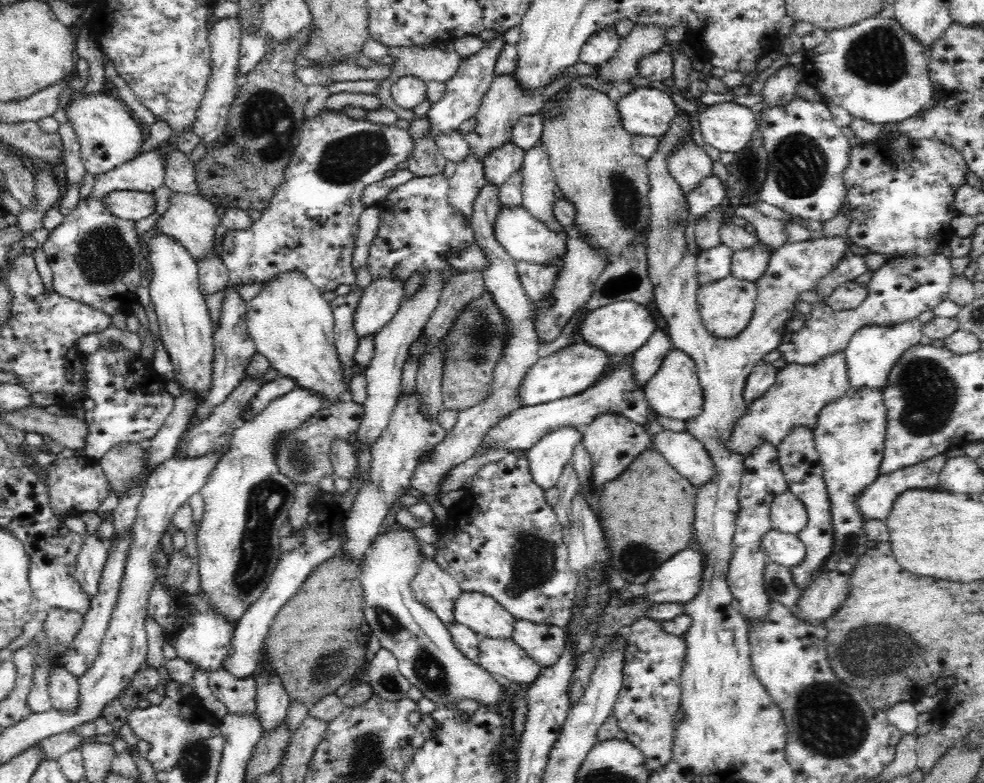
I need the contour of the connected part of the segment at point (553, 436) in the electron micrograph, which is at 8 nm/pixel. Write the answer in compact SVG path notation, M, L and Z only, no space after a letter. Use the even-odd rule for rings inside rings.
M561 426L527 450L532 479L543 490L556 487L566 464L573 464L574 446L583 439L581 427Z

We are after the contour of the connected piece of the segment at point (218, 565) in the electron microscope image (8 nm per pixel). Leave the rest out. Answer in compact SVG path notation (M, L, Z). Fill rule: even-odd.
M300 387L274 398L264 410L233 430L229 451L220 457L200 490L206 505L197 535L199 588L214 611L223 614L233 626L266 590L282 553L280 528L288 519L297 484L282 475L276 465L278 440L330 405L316 391Z

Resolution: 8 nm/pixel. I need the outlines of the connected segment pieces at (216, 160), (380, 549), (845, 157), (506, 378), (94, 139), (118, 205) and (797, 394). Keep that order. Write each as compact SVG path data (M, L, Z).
M314 26L300 30L286 42L273 42L258 65L243 79L232 101L224 135L218 144L207 146L206 155L194 165L196 184L201 195L217 207L256 209L262 212L270 202L274 191L284 182L285 168L290 162L296 146L302 136L302 127L306 119L304 106L308 102L308 88L296 77L294 58L302 58L303 47L314 33Z
M390 527L385 533L376 536L376 542L371 544L374 554L362 558L358 580L364 589L363 614L368 622L371 633L378 637L380 646L392 652L398 659L399 671L410 681L411 685L422 692L422 696L438 703L438 706L456 703L457 700L472 699L481 703L480 706L488 708L498 707L503 698L506 698L504 686L500 685L489 672L480 665L468 660L464 654L456 648L452 635L448 631L446 623L432 612L427 606L413 596L411 589L412 577L416 574L417 566L424 560L424 556L418 545L418 538L412 530L397 532Z
M796 95L790 102L758 110L758 133L768 154L768 170L759 198L785 210L794 217L826 222L834 218L845 203L845 184L841 174L849 163L852 147L841 127L833 121L830 109L822 101L810 101Z
M486 182L476 195L473 202L473 215L471 216L471 227L474 231L474 239L484 251L486 259L490 261L490 266L484 272L486 290L492 293L492 299L500 313L504 315L508 323L508 336L506 336L506 346L502 352L502 358L498 360L494 368L494 384L490 390L490 396L484 398L480 404L472 406L459 413L457 423L447 431L447 435L429 451L429 457L418 463L412 473L411 484L414 489L424 495L435 496L441 490L443 479L458 463L466 462L468 458L474 456L477 448L480 446L482 437L486 431L501 419L507 416L509 412L516 410L517 390L528 369L536 364L538 356L538 336L534 330L532 319L529 318L530 301L522 289L520 277L516 270L514 260L505 250L504 247L496 240L494 236L494 223L496 215L500 208L498 201L498 185Z
M80 93L71 99L65 108L67 122L80 139L81 161L88 172L97 176L138 156L148 133L144 126L130 116L114 94Z
M133 190L108 191L103 198L105 208L124 221L136 221L155 211L156 200L152 193Z
M836 351L812 364L787 363L777 370L772 386L748 406L744 416L738 418L724 445L728 451L746 458L762 441L768 441L777 448L793 428L804 426L813 430L822 407L841 397L850 388L847 370L845 351Z

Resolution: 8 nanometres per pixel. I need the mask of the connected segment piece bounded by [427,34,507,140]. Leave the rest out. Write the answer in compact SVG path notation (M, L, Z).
M499 34L494 36L492 40L488 40L488 44L480 52L466 57L466 60L460 64L458 72L454 74L454 77L445 83L446 94L442 97L442 100L432 104L427 113L428 121L430 121L430 130L428 131L433 140L438 134L459 131L458 127L464 120L475 116L482 102L482 98L484 98L484 94L486 94L486 91L494 81L498 56L500 56L506 44L507 42L503 39L503 36Z

